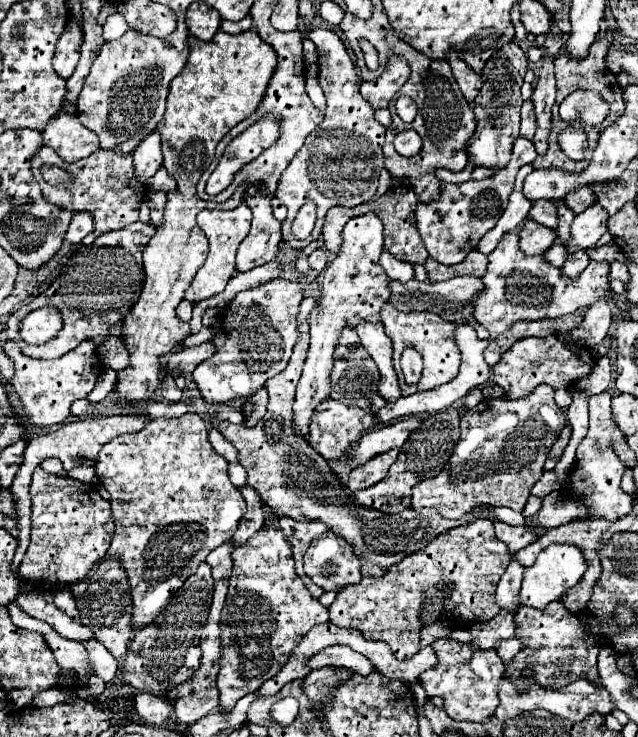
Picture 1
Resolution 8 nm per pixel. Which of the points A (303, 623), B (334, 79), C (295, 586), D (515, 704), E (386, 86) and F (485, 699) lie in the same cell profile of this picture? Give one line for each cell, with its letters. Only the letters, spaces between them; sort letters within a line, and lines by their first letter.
A C
B
D
E
F

